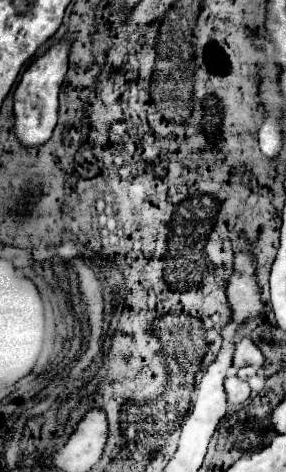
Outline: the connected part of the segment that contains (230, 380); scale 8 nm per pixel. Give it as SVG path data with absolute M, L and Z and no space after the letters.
M229 375L225 379L225 391L229 403L244 405L250 401L251 389L246 381L241 381L235 375Z

